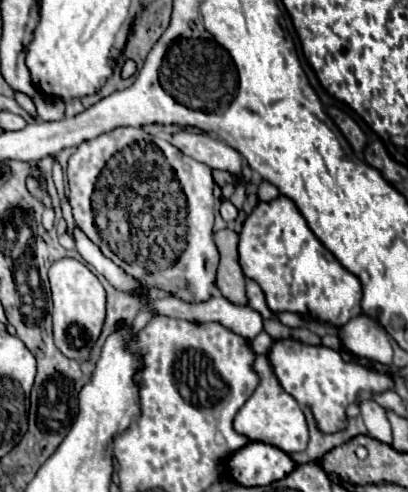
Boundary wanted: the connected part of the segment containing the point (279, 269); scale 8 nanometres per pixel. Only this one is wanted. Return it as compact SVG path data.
M288 196L258 202L240 232L240 266L260 284L272 312L294 312L304 320L328 322L336 328L362 314L362 284L312 234L304 216Z

